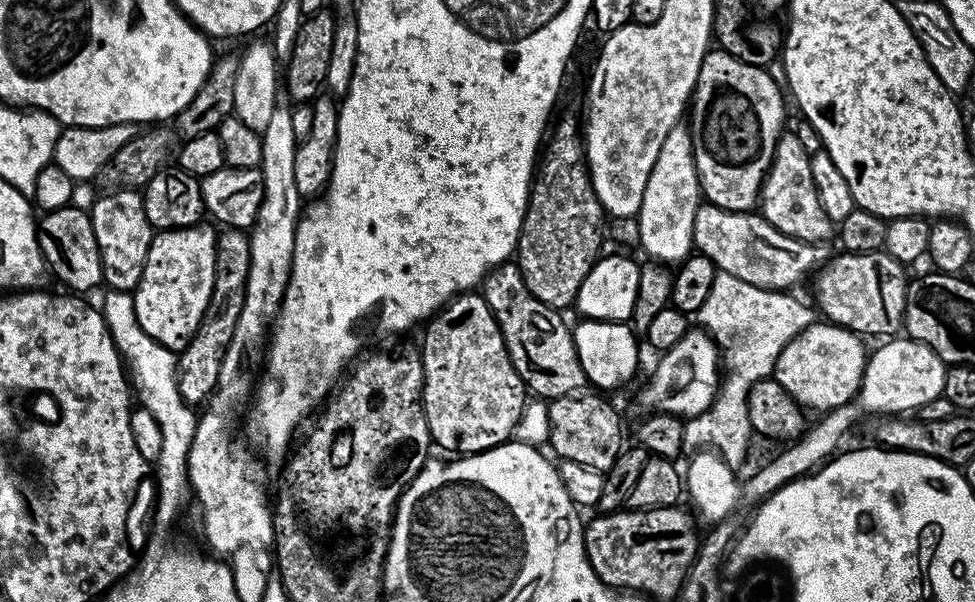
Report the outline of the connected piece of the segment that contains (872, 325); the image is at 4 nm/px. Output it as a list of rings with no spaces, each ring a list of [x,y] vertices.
[[[841,251],[827,261],[815,273],[816,304],[815,307],[825,312],[831,323],[848,328],[861,337],[882,336],[892,338],[904,324],[907,306],[907,288],[910,281],[905,265],[895,260],[886,251],[846,252]]]

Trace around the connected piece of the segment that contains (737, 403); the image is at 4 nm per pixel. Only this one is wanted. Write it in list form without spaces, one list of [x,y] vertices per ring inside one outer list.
[[[717,271],[714,286],[710,290],[710,298],[702,302],[702,306],[694,316],[695,319],[700,319],[699,327],[712,337],[722,353],[722,379],[715,389],[715,399],[708,408],[684,420],[685,453],[695,454],[711,450],[718,453],[733,470],[739,469],[739,464],[748,456],[748,439],[753,439],[754,436],[748,413],[748,391],[752,389],[754,382],[771,377],[775,373],[778,354],[782,354],[784,347],[814,322],[813,309],[809,308],[802,301],[795,300],[787,291],[759,288],[735,277],[734,274]]]

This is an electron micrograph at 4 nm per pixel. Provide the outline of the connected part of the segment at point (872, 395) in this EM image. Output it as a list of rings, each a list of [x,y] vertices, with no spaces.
[[[903,336],[885,341],[865,363],[863,382],[858,393],[858,405],[866,412],[876,412],[880,416],[906,414],[917,411],[943,395],[944,373],[942,358],[931,346],[928,347]]]

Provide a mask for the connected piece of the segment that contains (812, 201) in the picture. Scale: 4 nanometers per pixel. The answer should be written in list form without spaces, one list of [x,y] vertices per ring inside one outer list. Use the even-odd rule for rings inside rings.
[[[785,131],[776,143],[772,168],[760,187],[758,208],[764,219],[770,222],[770,226],[774,226],[782,234],[804,240],[807,244],[820,244],[828,236],[830,221],[826,210],[822,210],[822,202],[814,186],[809,156],[806,150],[802,150],[802,142],[798,142],[795,131]]]

